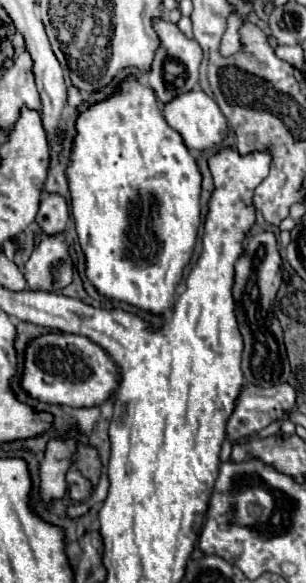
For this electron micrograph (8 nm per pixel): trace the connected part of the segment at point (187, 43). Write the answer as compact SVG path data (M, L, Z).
M155 19L155 31L161 39L161 47L155 53L155 61L153 61L151 71L147 73L145 83L153 89L157 101L165 105L165 103L173 101L175 97L179 97L183 93L189 93L197 87L197 83L199 83L199 63L201 63L203 51L201 51L199 43L195 39L187 39L179 31L179 27L169 23L167 19Z

